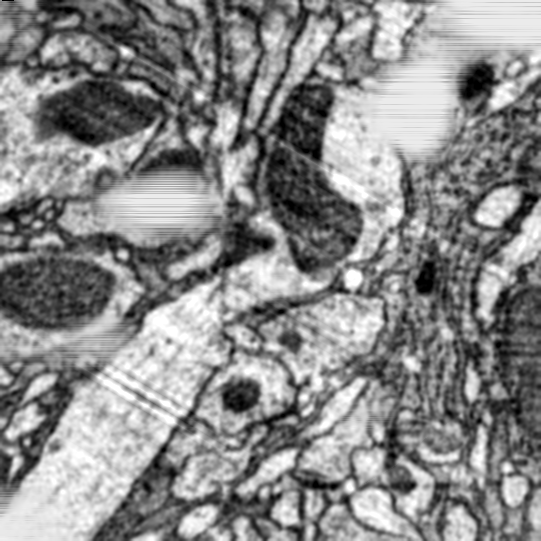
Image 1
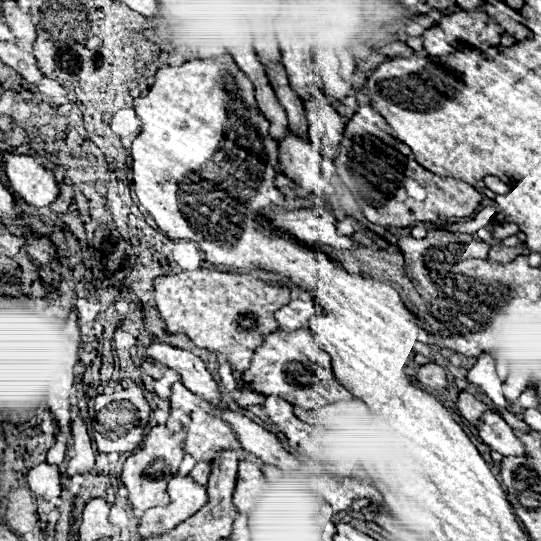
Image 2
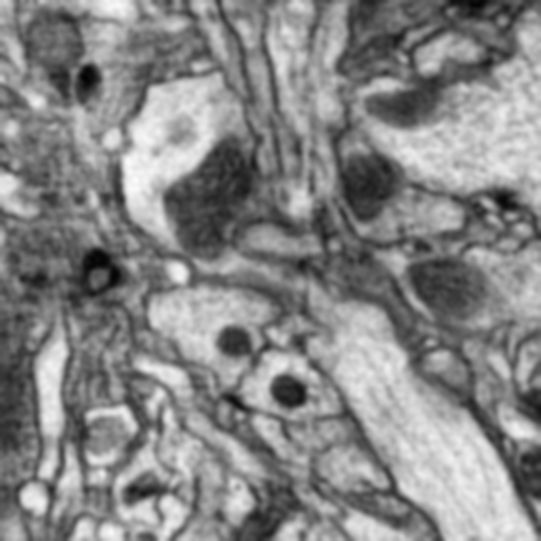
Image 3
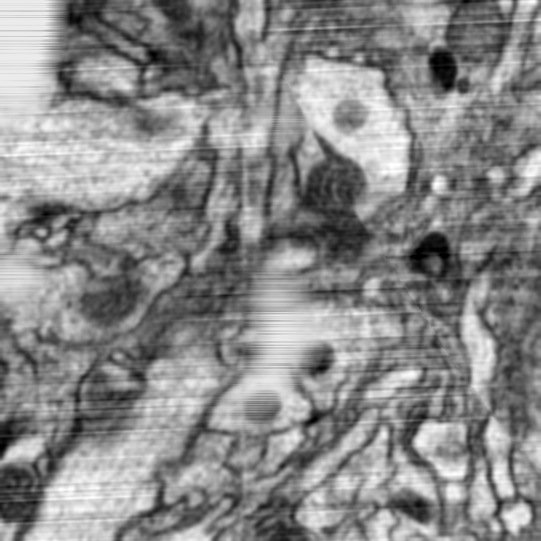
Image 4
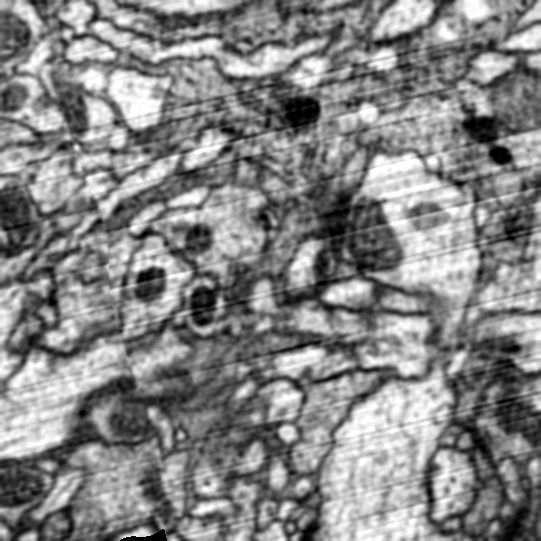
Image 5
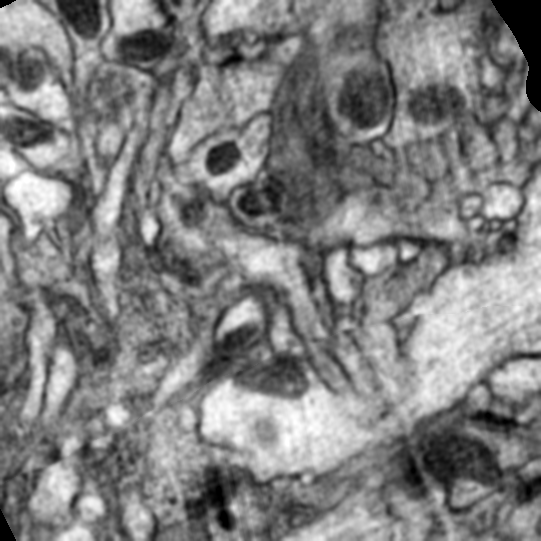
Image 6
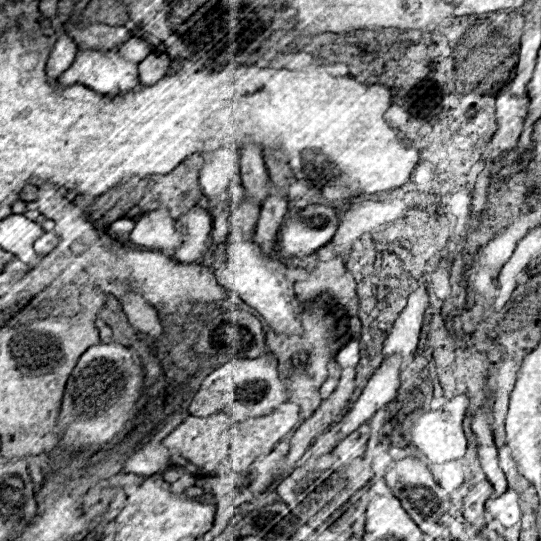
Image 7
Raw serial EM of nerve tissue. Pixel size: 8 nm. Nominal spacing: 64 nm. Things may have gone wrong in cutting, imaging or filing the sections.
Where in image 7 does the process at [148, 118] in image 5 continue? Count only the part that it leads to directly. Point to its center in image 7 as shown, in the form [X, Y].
[440, 435]

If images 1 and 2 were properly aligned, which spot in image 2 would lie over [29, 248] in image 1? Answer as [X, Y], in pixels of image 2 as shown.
[491, 258]

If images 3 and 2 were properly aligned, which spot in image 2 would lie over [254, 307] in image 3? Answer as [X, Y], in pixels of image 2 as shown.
[264, 291]

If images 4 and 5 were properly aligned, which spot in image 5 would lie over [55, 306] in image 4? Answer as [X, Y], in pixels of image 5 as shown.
[220, 503]

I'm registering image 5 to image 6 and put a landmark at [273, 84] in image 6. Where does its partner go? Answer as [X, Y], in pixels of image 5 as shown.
[88, 329]

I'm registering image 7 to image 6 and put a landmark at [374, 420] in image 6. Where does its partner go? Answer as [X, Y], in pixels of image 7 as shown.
[256, 93]

